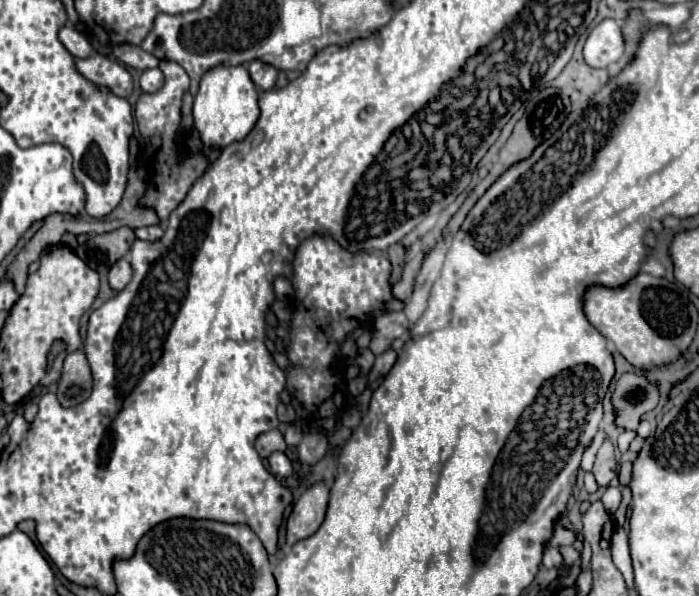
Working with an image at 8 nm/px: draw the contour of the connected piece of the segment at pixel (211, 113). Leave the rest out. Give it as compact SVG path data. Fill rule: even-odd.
M243 64L237 66L215 66L205 72L201 78L199 92L193 104L195 126L201 134L201 140L207 146L229 146L231 142L243 140L259 118L257 104L257 86L251 82L251 76Z

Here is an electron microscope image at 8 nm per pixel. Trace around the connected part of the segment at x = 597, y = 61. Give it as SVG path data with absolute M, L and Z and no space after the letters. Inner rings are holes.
M603 20L597 24L583 48L585 62L591 68L607 68L611 62L617 62L625 52L625 38L615 20Z

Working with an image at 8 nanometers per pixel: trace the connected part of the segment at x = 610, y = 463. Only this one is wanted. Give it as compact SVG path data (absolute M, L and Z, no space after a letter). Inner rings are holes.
M605 442L597 454L595 466L593 466L593 476L597 484L609 484L617 476L617 462L613 456L613 444Z

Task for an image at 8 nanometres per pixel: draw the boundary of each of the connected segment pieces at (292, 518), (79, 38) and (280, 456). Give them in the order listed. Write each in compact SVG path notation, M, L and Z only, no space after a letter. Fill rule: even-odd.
M315 482L301 494L287 518L287 544L295 544L317 532L325 518L327 500L329 488L325 482Z
M67 26L61 28L59 40L75 58L89 58L93 54L93 46L89 44L89 40L81 32L77 32L75 28L67 28Z
M273 452L273 454L269 456L269 468L271 468L271 474L275 474L275 476L279 476L279 478L293 476L291 460L289 460L283 452Z

